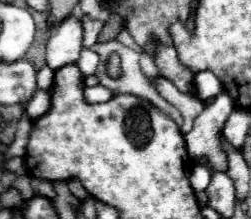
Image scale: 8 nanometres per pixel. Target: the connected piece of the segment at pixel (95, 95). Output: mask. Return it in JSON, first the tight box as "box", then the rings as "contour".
{"box":[83,86,113,104],"contour":[[[91,86],[91,88],[85,88],[83,90],[83,94],[85,94],[85,100],[89,102],[89,104],[95,104],[95,102],[107,102],[113,94],[105,88],[105,86]]]}

